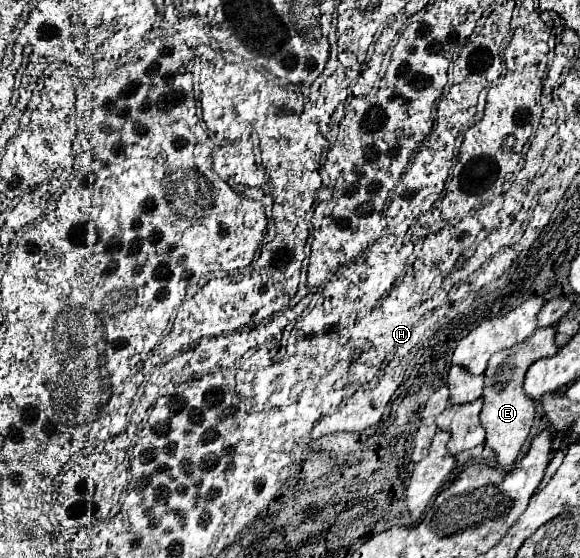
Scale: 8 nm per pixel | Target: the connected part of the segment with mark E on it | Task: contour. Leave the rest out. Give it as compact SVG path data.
M541 327L537 329L527 341L521 341L519 345L513 345L511 349L499 351L489 359L489 367L485 371L485 389L483 389L483 411L481 411L481 423L487 429L487 445L497 453L497 461L501 469L511 469L517 461L523 443L529 437L533 419L535 419L535 405L533 399L527 397L523 391L523 379L531 363L535 363L541 357L555 355L559 347L555 345L555 327Z

